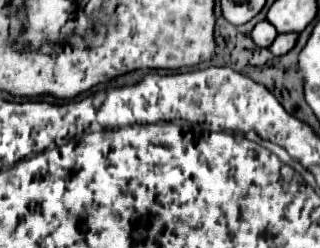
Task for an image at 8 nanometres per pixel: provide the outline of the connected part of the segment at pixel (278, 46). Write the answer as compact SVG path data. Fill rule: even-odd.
M278 34L268 50L274 56L282 56L282 54L286 54L296 44L296 38L298 38L298 34Z

